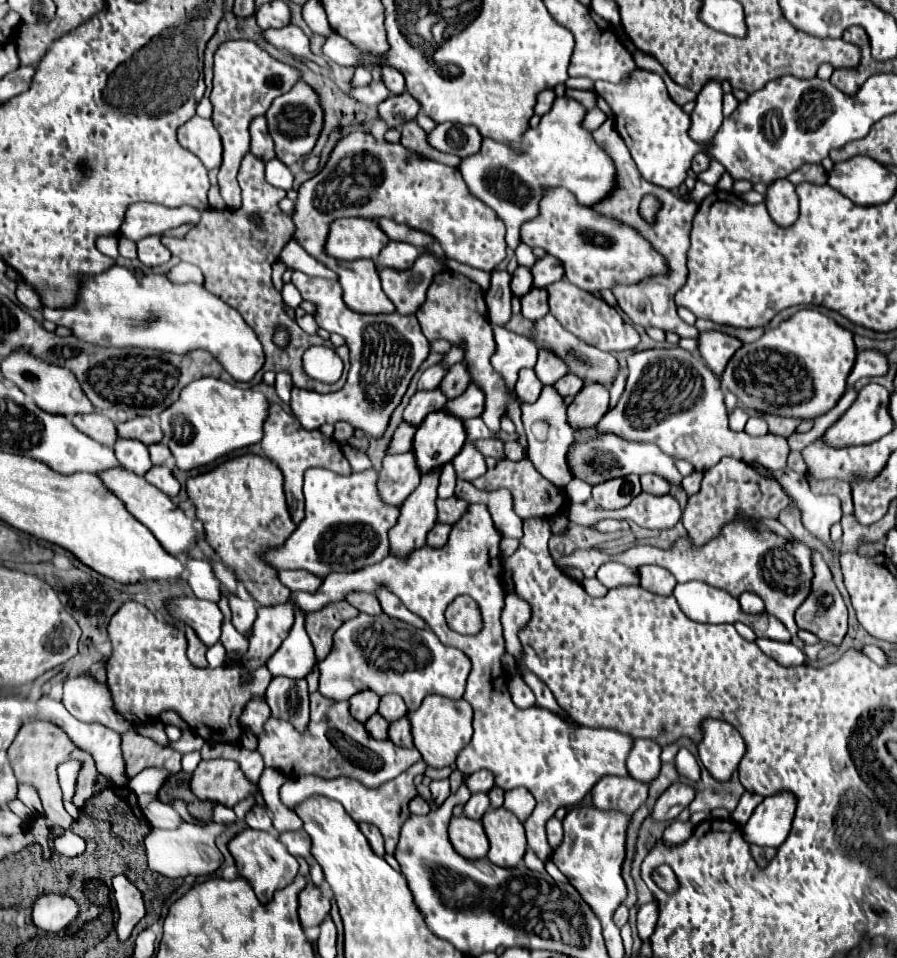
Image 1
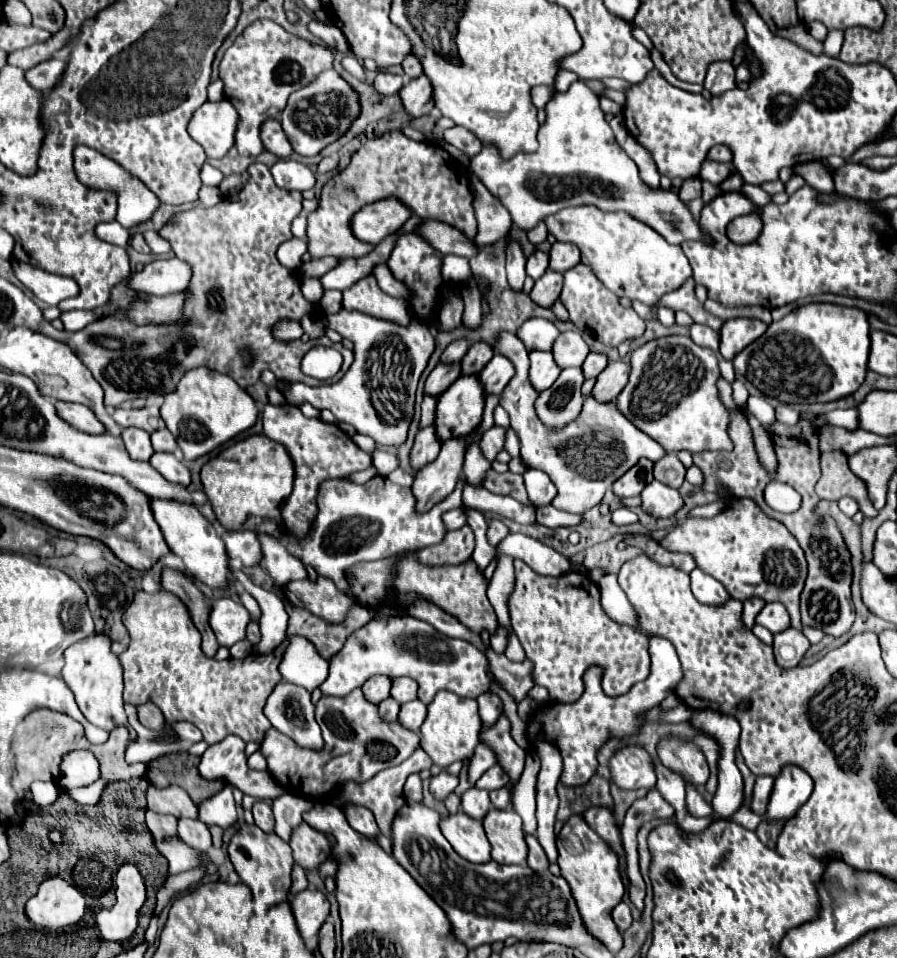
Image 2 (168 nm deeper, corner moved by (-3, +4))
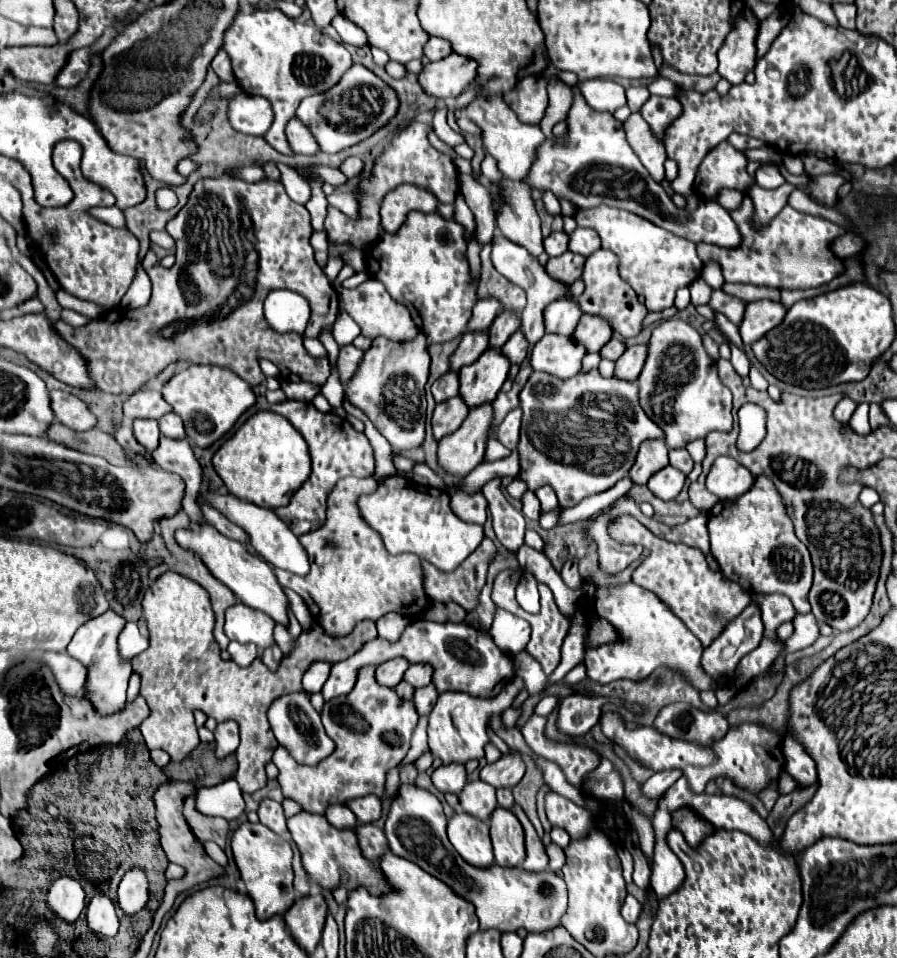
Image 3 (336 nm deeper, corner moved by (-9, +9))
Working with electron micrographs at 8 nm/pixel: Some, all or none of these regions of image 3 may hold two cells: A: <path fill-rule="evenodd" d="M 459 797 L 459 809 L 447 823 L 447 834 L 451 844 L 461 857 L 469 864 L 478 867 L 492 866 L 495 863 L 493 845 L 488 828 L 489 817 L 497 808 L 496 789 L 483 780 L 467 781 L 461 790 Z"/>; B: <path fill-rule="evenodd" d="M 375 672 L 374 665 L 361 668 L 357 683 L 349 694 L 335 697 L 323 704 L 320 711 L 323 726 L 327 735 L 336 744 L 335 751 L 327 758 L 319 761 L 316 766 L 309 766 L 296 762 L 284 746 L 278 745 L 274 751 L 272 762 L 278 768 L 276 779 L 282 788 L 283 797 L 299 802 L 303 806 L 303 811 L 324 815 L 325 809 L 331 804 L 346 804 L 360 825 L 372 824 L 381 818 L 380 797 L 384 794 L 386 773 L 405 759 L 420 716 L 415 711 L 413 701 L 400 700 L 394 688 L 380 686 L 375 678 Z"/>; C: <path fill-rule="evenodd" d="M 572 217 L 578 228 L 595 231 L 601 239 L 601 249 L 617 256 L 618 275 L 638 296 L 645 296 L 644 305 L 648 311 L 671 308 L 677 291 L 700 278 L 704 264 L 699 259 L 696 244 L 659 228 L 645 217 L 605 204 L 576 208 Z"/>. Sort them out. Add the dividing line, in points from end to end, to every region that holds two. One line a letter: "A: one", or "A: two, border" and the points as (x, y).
A: two, border (458, 809), (475, 815), (487, 823)
B: two, border (379, 797), (374, 794), (360, 795), (352, 797), (345, 803)
C: one

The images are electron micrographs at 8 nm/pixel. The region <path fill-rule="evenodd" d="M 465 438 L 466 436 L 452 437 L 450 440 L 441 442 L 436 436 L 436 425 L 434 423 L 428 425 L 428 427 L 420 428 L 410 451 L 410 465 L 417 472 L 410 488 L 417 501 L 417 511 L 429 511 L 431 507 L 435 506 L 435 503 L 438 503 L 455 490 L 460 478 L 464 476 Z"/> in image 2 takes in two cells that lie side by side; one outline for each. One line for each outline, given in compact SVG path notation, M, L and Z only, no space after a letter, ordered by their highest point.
M436 425L420 428L415 436L413 448L410 451L410 465L419 472L422 467L431 463L440 453L442 442L436 436Z
M452 437L442 442L437 457L416 473L410 489L417 501L417 511L429 511L435 503L455 490L460 478L464 476L465 438Z

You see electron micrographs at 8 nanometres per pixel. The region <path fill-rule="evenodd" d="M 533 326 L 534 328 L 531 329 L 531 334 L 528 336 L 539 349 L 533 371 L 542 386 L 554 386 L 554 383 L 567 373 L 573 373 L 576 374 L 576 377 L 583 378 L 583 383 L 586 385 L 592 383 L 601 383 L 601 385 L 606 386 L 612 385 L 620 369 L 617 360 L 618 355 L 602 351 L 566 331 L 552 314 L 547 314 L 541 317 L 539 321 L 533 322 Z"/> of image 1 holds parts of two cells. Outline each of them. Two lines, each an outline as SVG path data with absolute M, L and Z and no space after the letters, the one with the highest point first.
M547 314L541 317L539 321L533 322L533 326L531 334L528 335L529 339L535 342L539 350L551 350L556 357L559 357L566 364L568 373L573 373L576 374L576 377L583 378L583 383L586 385L592 383L601 383L601 385L606 386L612 385L620 369L619 361L617 360L618 355L602 351L566 331L552 314Z
M539 350L533 371L542 386L554 386L556 381L567 375L568 368L551 350Z

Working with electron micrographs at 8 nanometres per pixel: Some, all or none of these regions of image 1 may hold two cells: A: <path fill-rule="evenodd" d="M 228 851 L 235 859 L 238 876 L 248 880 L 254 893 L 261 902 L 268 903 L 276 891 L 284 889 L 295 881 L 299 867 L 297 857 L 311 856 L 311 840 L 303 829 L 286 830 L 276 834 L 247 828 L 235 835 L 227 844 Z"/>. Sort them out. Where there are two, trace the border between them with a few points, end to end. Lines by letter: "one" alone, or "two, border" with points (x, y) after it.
A: two, border (276, 834), (276, 838), (296, 858)

